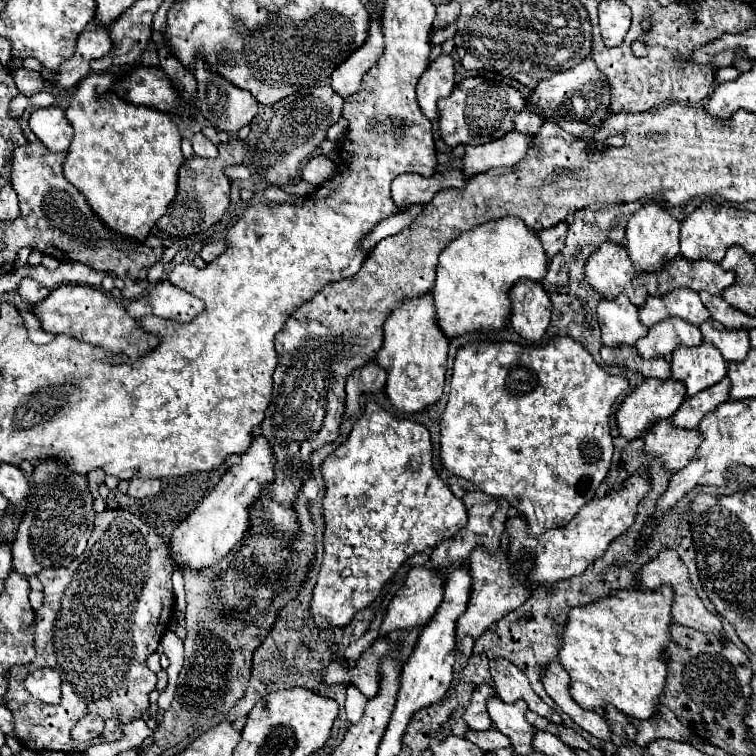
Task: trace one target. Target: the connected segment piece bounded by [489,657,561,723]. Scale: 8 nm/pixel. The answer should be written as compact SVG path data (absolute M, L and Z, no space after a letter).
M497 657L497 659L491 659L489 661L489 673L495 681L495 691L497 691L497 697L503 701L503 703L513 703L517 699L523 699L527 703L527 707L531 711L535 711L537 715L553 721L553 723L561 723L561 717L557 711L553 711L549 705L545 705L537 695L535 691L531 689L525 673L515 667L511 661L503 659L503 657Z

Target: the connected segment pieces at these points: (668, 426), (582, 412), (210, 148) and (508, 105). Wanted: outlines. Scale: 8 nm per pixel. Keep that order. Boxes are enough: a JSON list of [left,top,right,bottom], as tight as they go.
[[645,419,701,471],[441,337,627,535],[191,133,217,157],[439,77,525,145]]

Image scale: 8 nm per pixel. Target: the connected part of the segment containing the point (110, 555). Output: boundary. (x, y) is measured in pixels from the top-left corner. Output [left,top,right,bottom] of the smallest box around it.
[3,509,173,753]

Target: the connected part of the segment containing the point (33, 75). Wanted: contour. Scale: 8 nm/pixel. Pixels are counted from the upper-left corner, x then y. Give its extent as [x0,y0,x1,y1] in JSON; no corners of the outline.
[11,69,45,97]

